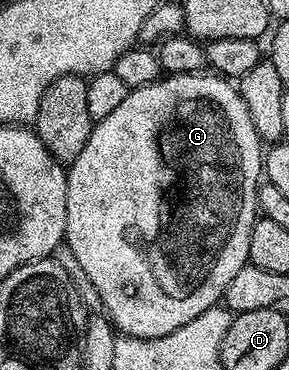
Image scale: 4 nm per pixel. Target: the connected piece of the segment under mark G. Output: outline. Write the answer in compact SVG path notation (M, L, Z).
M215 72L161 76L150 84L129 90L126 100L122 100L122 104L118 104L110 116L93 125L86 148L82 148L78 160L71 162L66 170L68 183L64 242L67 249L74 252L74 260L82 264L82 272L86 272L90 284L98 288L103 313L121 335L129 338L161 338L182 328L182 324L190 324L190 320L202 316L202 312L223 299L226 284L230 284L230 280L234 280L234 276L238 276L238 272L249 265L250 232L258 217L256 191L260 188L263 168L262 143L254 132L254 122L250 120L250 112L246 112L239 89L229 79Z

